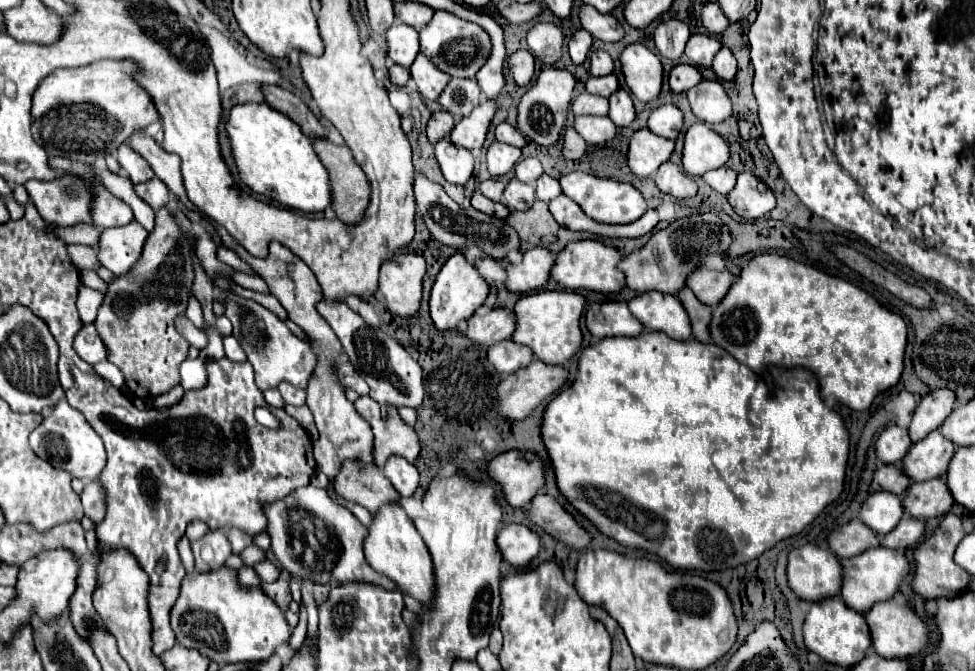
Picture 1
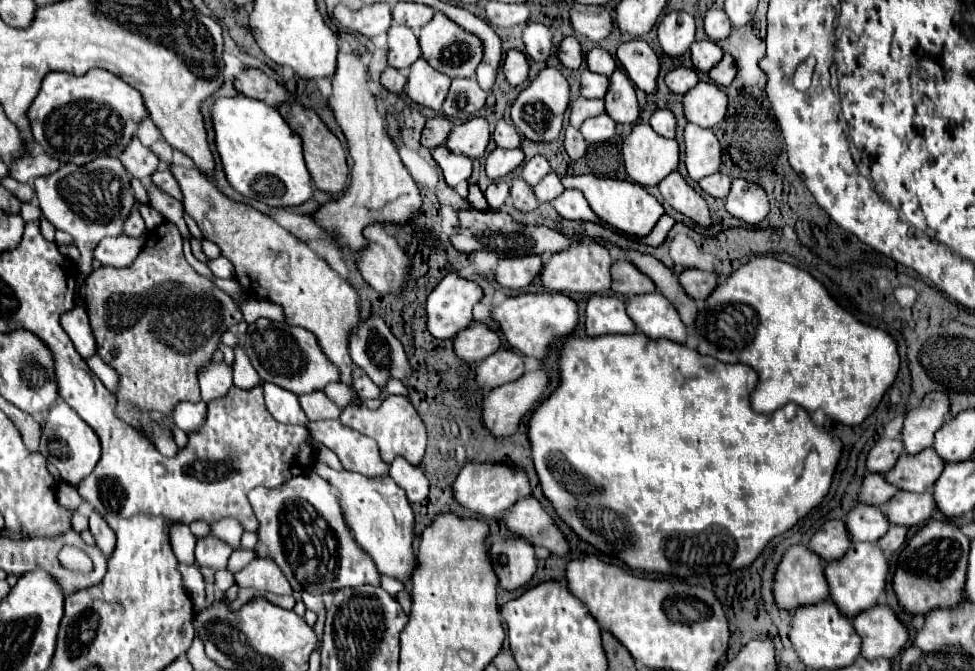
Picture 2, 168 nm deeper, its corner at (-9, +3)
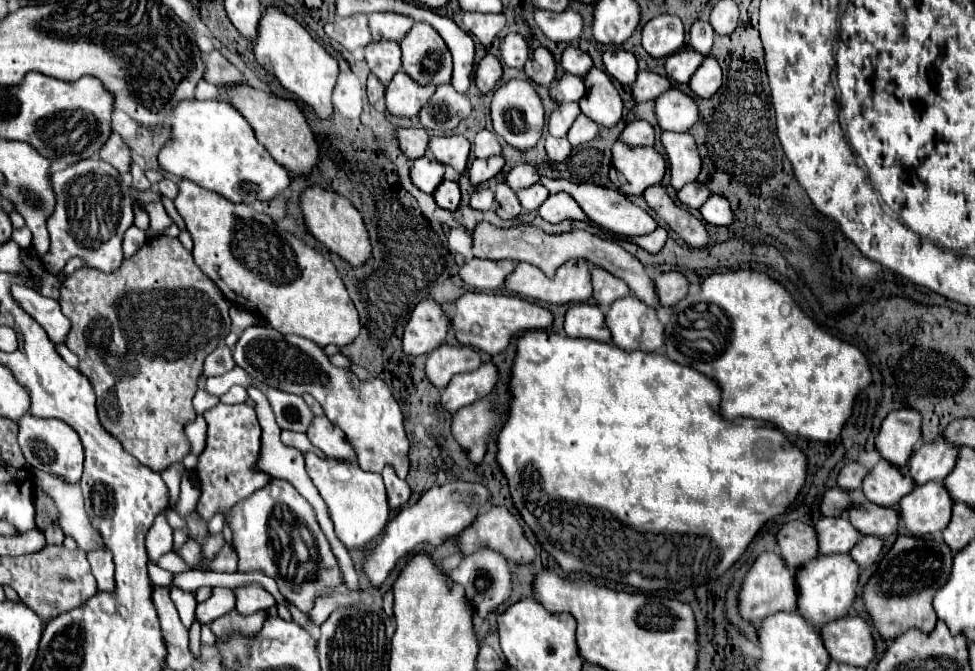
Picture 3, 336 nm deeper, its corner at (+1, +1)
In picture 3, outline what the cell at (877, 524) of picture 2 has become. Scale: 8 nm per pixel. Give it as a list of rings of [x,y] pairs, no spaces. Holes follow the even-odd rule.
[[[829,517],[829,519],[819,519],[815,525],[815,535],[819,541],[819,553],[831,555],[831,553],[849,553],[851,547],[855,545],[857,531],[845,523],[843,517]]]

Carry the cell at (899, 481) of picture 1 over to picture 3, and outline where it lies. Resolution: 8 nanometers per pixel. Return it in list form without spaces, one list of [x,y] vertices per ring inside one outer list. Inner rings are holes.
[[[833,487],[827,489],[819,501],[819,513],[821,517],[841,517],[841,511],[845,511],[845,503],[849,503],[849,499],[853,499],[849,493],[843,493],[841,489]]]

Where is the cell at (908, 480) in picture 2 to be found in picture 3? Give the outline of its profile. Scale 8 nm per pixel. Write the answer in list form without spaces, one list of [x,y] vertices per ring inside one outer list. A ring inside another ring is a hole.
[[[881,459],[863,479],[861,489],[871,503],[879,507],[895,507],[901,497],[913,491],[913,483],[909,483],[909,471],[905,471],[905,467],[893,467]]]

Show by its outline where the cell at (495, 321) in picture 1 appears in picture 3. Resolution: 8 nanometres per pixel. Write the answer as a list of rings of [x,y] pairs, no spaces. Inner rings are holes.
[[[441,345],[427,355],[425,375],[437,389],[445,389],[453,375],[471,373],[479,369],[479,353],[461,345]]]

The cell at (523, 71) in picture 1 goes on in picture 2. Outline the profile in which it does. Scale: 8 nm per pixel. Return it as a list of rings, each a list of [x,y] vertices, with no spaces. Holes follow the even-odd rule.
[[[513,49],[507,53],[505,57],[505,63],[503,63],[503,69],[505,69],[505,77],[511,85],[523,85],[529,77],[529,59],[525,53]]]

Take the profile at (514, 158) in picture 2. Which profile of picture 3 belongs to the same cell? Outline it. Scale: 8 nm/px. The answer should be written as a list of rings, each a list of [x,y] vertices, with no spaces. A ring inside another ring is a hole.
[[[501,155],[489,157],[489,159],[475,159],[469,167],[469,181],[473,185],[481,185],[481,183],[493,179],[501,171],[503,165],[505,165],[505,159]]]

